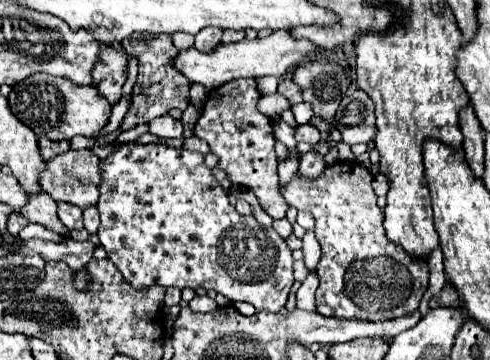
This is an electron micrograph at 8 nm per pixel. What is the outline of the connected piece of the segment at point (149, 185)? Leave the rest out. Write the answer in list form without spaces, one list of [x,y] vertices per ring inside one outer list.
[[[120,144],[110,156],[100,160],[100,198],[98,238],[108,258],[116,264],[124,280],[136,290],[150,286],[214,288],[218,294],[236,302],[250,302],[256,310],[280,312],[294,284],[292,252],[284,238],[272,228],[262,226],[254,216],[242,216],[230,204],[216,176],[204,164],[204,156],[166,144]]]

